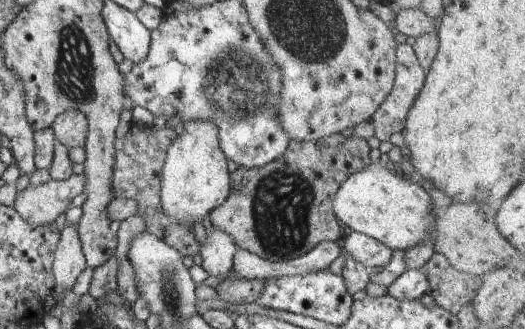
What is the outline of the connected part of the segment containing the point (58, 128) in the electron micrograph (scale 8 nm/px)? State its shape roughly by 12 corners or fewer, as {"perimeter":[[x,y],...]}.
{"perimeter":[[80,111],[58,115],[51,126],[63,147],[85,148],[89,122]]}

